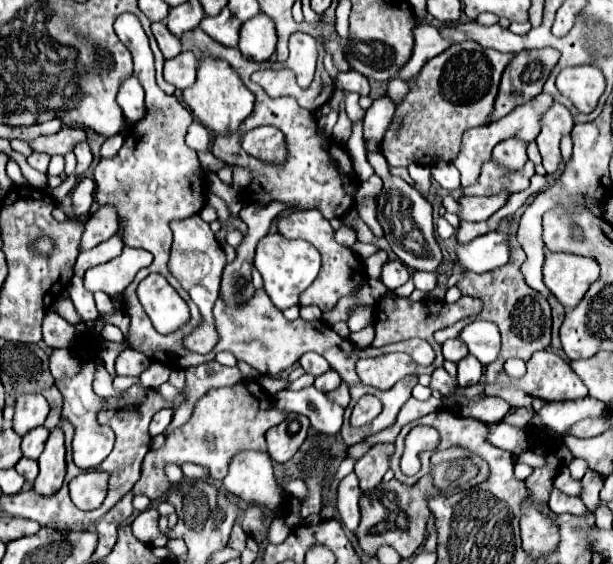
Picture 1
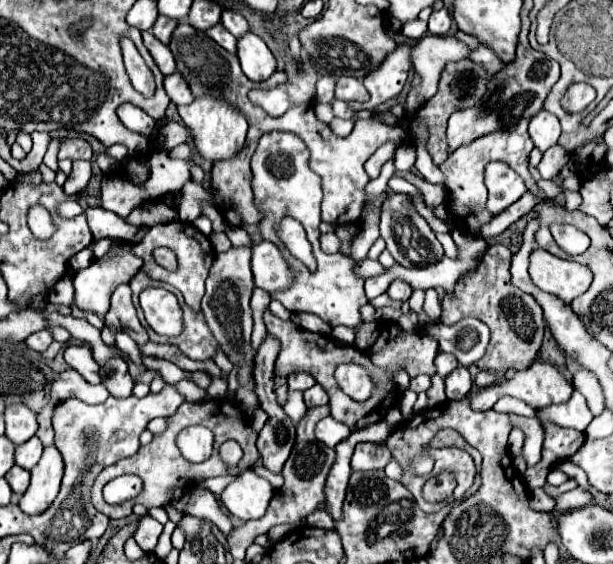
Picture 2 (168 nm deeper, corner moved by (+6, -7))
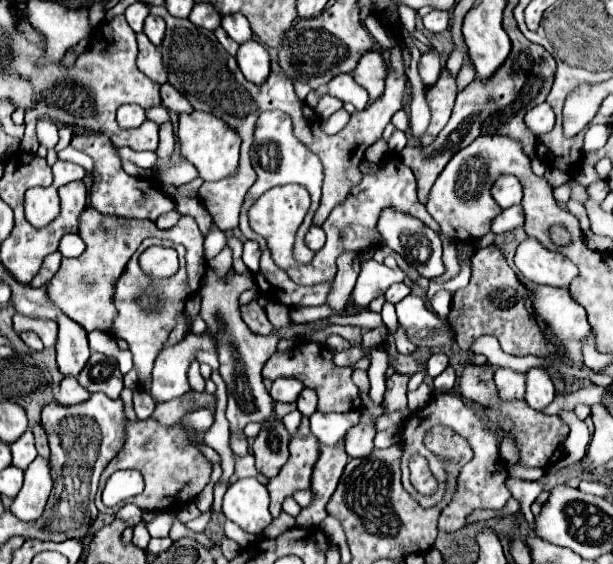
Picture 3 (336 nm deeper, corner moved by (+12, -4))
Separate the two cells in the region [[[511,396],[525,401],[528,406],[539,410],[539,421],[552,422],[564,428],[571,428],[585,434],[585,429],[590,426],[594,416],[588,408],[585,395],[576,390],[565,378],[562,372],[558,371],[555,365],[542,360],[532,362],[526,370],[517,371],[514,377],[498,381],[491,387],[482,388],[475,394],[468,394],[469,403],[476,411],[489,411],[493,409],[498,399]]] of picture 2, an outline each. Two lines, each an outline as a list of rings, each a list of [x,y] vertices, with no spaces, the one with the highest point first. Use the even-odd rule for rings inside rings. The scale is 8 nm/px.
[[[542,360],[532,362],[532,365],[526,370],[517,371],[514,377],[498,381],[491,387],[482,388],[475,394],[468,394],[469,403],[476,411],[489,411],[493,409],[498,399],[505,396],[511,396],[525,401],[528,406],[541,410],[549,405],[566,403],[573,393],[572,381],[565,378],[562,372],[558,371],[555,365],[546,363]]]
[[[573,388],[573,393],[566,403],[549,405],[539,410],[539,421],[552,422],[564,428],[571,428],[585,434],[594,416],[588,408],[585,395]]]

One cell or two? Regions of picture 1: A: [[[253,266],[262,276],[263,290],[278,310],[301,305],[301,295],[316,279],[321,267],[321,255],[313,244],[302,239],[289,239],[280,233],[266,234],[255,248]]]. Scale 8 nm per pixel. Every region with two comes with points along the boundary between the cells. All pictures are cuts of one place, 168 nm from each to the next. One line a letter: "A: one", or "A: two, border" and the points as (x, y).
A: one

